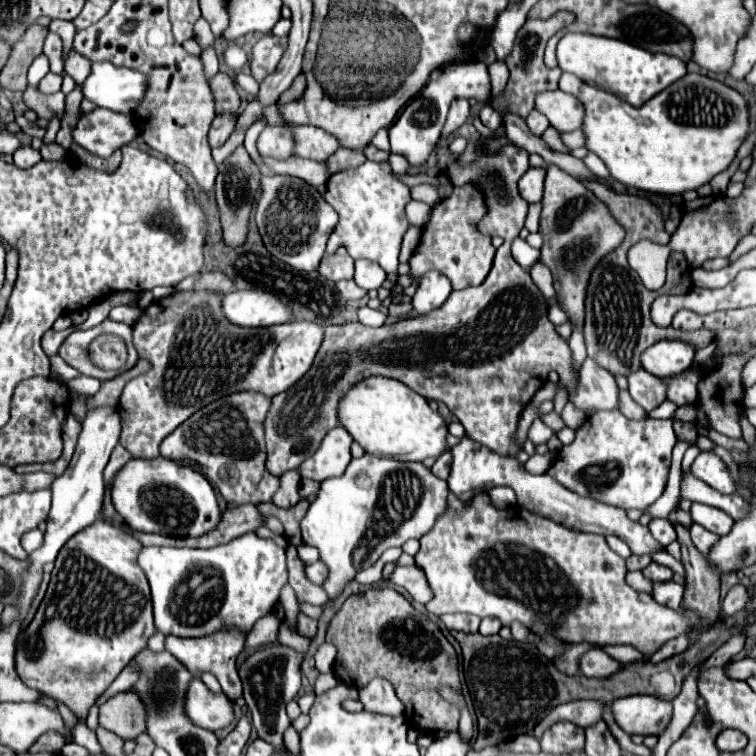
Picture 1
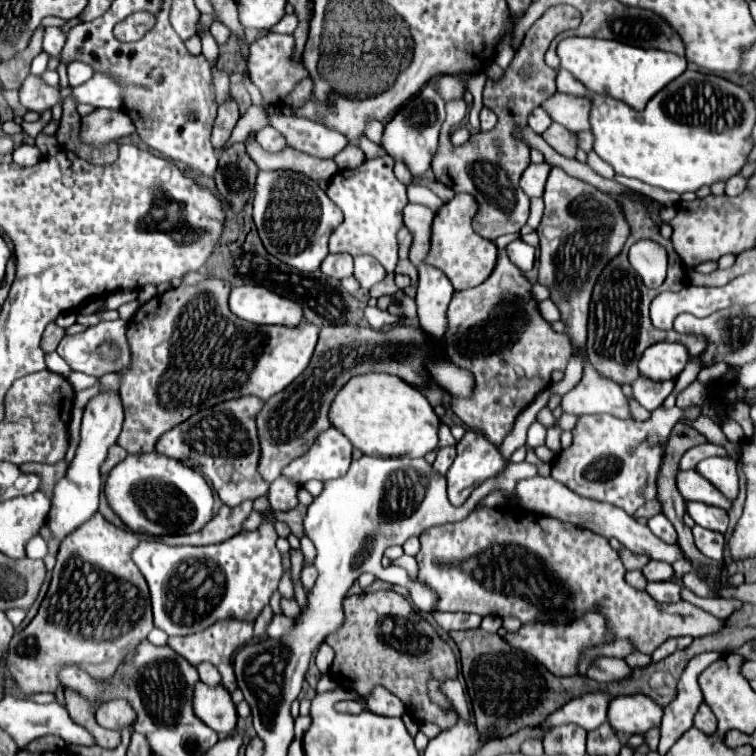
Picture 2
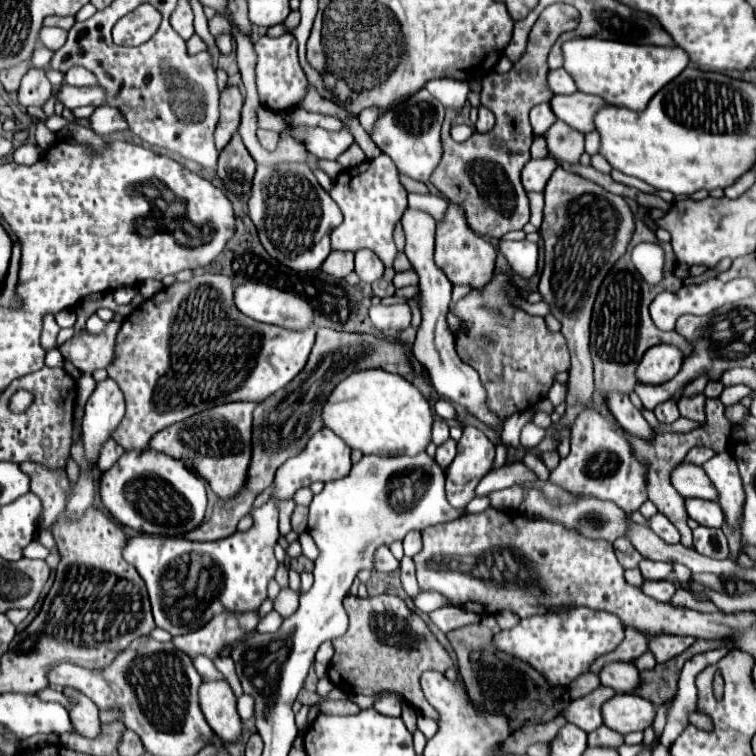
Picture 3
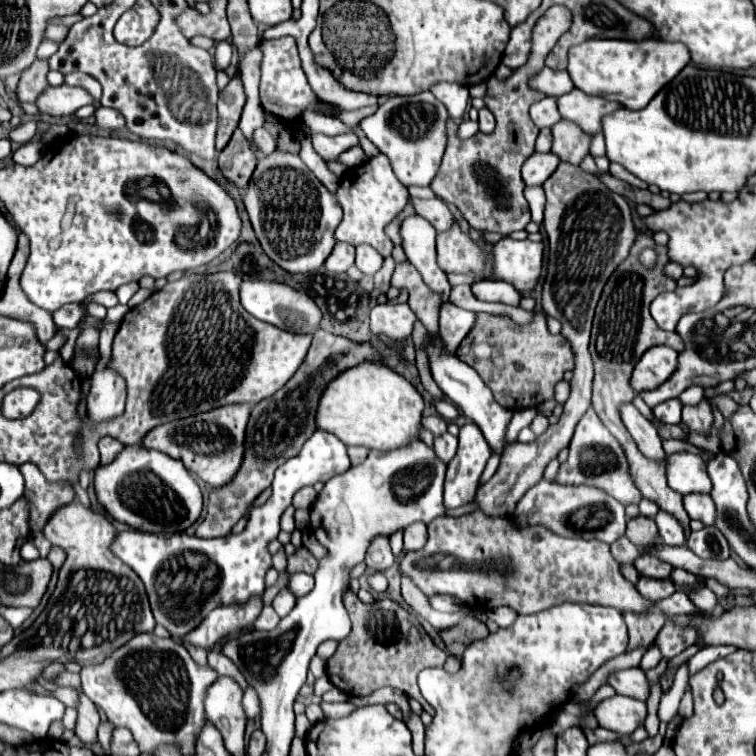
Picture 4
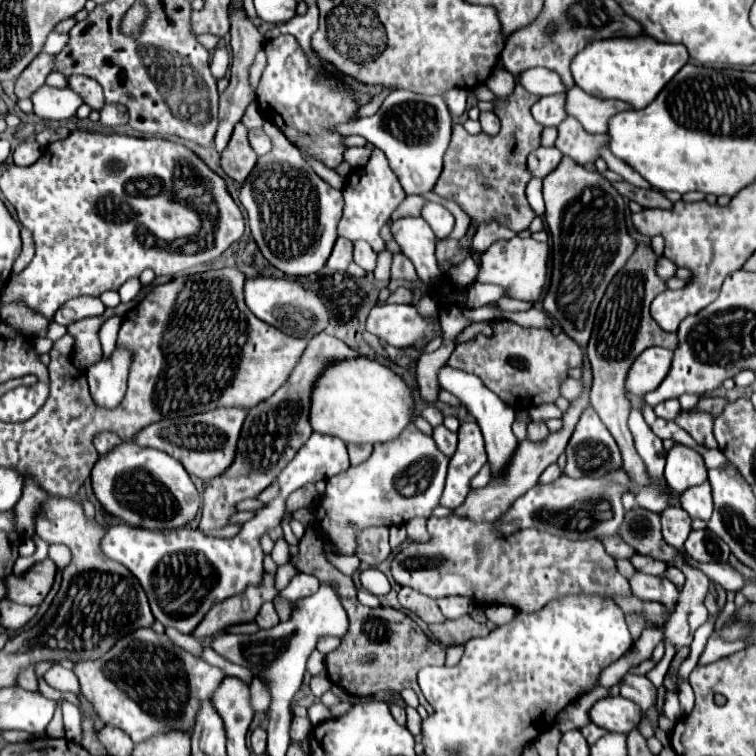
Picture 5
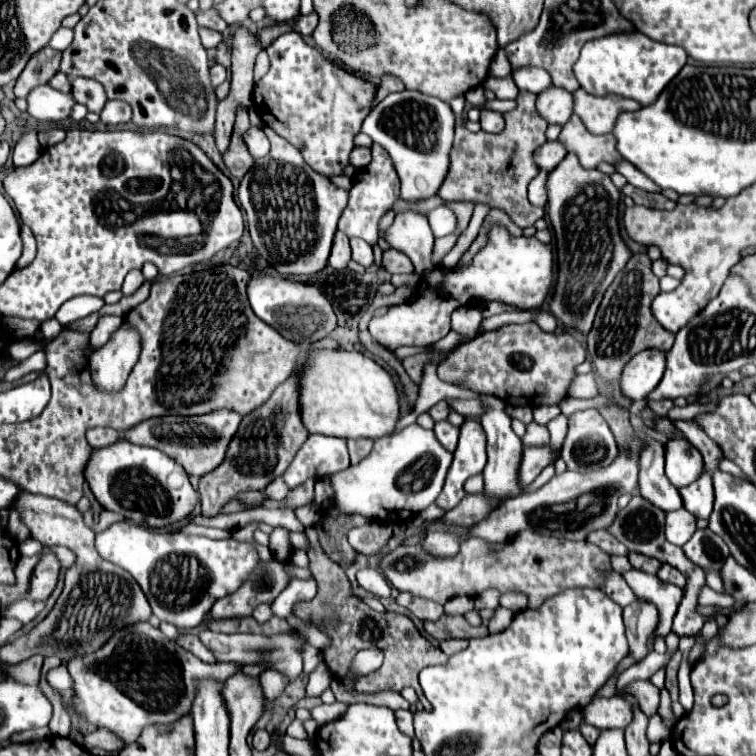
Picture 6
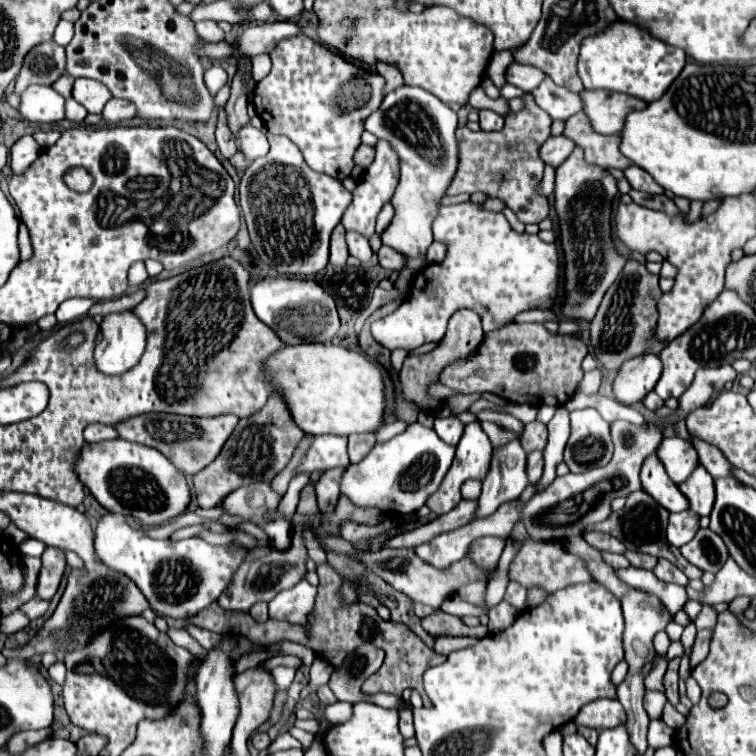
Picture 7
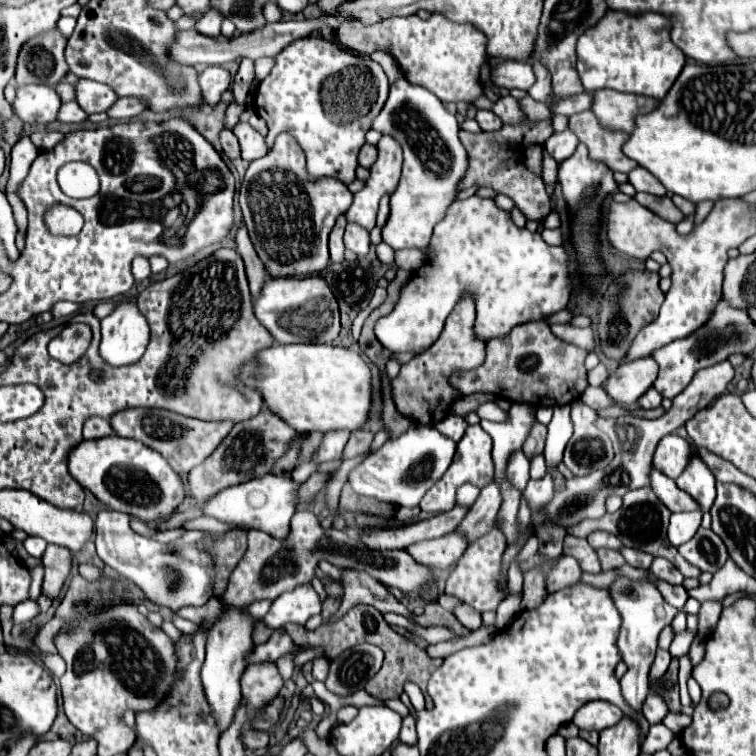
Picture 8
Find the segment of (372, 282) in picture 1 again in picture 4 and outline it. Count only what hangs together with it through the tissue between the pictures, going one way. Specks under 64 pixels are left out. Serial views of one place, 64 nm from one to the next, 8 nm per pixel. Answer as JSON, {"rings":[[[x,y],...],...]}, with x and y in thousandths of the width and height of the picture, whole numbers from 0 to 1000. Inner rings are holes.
{"rings":[[[487,323],[471,328],[471,352],[479,357],[479,362],[495,365],[505,354],[505,347],[508,341],[500,333],[495,333],[495,328],[489,328]]]}

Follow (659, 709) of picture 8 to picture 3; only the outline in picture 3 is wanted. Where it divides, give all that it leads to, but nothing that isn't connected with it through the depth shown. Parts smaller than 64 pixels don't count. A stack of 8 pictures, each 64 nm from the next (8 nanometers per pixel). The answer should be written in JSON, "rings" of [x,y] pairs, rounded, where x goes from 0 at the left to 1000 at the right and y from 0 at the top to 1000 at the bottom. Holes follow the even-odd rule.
{"rings":[[[831,876],[799,878],[799,884],[791,889],[791,897],[799,907],[812,910],[815,915],[833,915],[847,905],[841,881]]]}

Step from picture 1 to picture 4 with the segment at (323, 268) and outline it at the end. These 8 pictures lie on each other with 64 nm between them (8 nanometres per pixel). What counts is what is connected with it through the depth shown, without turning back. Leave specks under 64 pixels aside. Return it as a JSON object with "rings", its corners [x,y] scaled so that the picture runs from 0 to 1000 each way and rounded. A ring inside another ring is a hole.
{"rings":[[[444,323],[439,336],[431,341],[429,354],[442,362],[455,362],[463,352],[468,352],[468,328],[463,323]]]}

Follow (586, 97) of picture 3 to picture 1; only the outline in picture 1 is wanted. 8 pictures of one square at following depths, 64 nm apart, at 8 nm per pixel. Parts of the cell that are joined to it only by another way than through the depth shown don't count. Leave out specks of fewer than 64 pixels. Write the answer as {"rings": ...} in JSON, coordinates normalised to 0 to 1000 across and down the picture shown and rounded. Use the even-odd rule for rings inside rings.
{"rings":[[[743,119],[714,122],[709,127],[706,143],[717,148],[728,159],[728,167],[738,175],[757,175],[770,167],[772,140],[759,127]]]}

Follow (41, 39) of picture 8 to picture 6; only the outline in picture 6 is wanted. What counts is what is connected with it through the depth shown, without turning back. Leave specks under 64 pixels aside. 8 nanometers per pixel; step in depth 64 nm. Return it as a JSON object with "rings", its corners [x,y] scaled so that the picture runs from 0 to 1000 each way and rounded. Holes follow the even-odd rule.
{"rings":[[[63,61],[56,63],[53,69],[48,69],[40,77],[40,82],[34,85],[29,101],[24,101],[24,106],[21,106],[21,114],[19,114],[21,130],[34,130],[42,116],[61,111],[77,95],[79,74],[82,74],[82,69],[74,69]]]}

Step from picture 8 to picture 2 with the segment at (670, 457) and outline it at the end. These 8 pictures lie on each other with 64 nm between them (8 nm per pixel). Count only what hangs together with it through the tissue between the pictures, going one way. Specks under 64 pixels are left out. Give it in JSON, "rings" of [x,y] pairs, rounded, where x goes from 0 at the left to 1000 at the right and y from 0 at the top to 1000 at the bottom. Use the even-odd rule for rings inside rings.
{"rings":[[[899,622],[897,630],[894,630],[894,643],[897,643],[897,651],[902,653],[902,659],[907,664],[913,661],[921,661],[921,664],[934,664],[939,669],[950,669],[950,672],[958,672],[958,675],[966,675],[968,672],[968,664],[960,661],[937,635],[931,635],[921,622]]]}

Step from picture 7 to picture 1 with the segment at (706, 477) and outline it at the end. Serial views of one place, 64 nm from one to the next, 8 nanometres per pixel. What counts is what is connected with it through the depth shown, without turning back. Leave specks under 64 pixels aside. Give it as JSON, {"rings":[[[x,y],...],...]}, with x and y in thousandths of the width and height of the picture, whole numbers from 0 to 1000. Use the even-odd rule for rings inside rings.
{"rings":[[[915,667],[913,672],[913,683],[918,690],[929,693],[934,701],[950,706],[950,709],[958,709],[966,704],[966,698],[971,696],[971,688],[950,675],[950,672],[942,672],[942,669],[929,669],[929,667]]]}

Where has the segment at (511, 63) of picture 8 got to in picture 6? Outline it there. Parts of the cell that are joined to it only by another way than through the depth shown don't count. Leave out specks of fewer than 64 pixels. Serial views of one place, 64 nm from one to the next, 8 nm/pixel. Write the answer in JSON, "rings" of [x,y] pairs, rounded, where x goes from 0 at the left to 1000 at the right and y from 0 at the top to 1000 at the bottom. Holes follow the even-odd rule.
{"rings":[[[706,87],[685,90],[677,95],[677,103],[688,119],[698,119],[704,124],[714,124],[730,114],[728,98],[720,90],[706,90]]]}

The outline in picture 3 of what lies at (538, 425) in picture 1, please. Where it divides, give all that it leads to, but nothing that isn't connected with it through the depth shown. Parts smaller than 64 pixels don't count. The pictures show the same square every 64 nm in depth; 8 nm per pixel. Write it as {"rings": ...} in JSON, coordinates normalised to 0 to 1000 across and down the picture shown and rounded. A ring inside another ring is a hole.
{"rings":[[[696,561],[690,566],[690,577],[688,577],[688,587],[696,590],[696,593],[706,593],[712,590],[722,577],[722,569],[720,566],[712,566],[709,561]]]}

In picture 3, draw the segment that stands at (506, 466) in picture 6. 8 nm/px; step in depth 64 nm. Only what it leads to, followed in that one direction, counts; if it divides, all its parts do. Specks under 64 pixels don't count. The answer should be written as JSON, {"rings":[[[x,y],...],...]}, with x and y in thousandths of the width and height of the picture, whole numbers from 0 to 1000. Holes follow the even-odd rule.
{"rings":[[[536,279],[530,288],[530,296],[534,310],[537,310],[537,331],[534,333],[537,333],[542,349],[548,352],[548,357],[556,368],[558,429],[553,434],[545,466],[550,471],[550,476],[566,489],[569,503],[571,503],[579,521],[614,537],[638,561],[653,563],[659,556],[656,556],[656,550],[648,550],[648,545],[643,542],[643,519],[635,508],[632,492],[624,484],[614,481],[601,463],[601,442],[595,439],[595,431],[590,423],[593,407],[595,407],[598,376],[590,368],[590,362],[582,354],[577,354],[574,341],[571,341],[575,328],[577,294],[571,286],[560,279]]]}

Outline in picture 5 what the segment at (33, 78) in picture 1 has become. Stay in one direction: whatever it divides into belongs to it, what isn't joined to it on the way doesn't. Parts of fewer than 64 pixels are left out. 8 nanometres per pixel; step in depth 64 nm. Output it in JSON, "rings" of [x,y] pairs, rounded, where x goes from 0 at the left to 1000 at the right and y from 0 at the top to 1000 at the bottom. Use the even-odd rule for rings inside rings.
{"rings":[[[69,42],[69,45],[63,48],[63,53],[61,53],[61,58],[58,58],[56,69],[61,69],[61,71],[77,71],[77,69],[85,63],[85,58],[87,58],[87,56],[90,56],[90,45]]]}

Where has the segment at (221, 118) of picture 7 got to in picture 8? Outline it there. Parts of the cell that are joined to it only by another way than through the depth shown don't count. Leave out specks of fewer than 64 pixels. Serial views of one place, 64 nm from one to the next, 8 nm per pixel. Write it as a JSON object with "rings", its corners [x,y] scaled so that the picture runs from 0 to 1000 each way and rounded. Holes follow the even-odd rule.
{"rings":[[[294,172],[291,175],[291,190],[294,190],[294,198],[302,209],[317,209],[317,196],[315,196],[315,183],[310,180],[307,172]]]}

